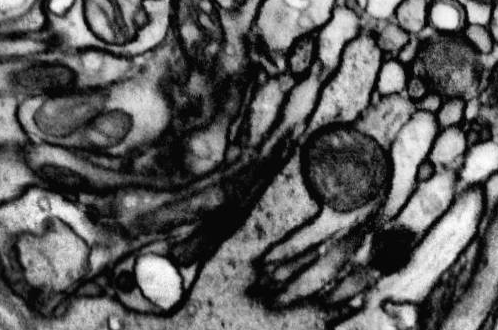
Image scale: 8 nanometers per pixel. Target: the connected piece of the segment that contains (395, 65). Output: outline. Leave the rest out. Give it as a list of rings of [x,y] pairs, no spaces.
[[[396,57],[388,59],[382,63],[378,83],[376,83],[376,93],[378,95],[390,95],[390,93],[400,93],[406,87],[408,73],[406,65],[400,63]]]

